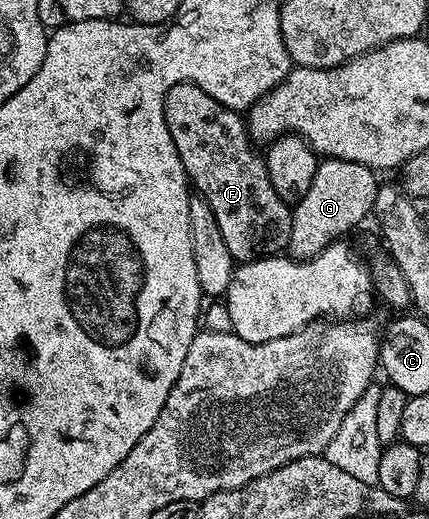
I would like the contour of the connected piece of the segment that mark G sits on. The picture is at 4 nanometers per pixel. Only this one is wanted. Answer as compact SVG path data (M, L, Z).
M324 158L317 173L313 173L313 185L309 193L294 204L291 212L291 232L287 251L293 259L312 259L317 257L330 243L342 240L375 209L377 189L380 180L375 180L376 172L357 161Z

